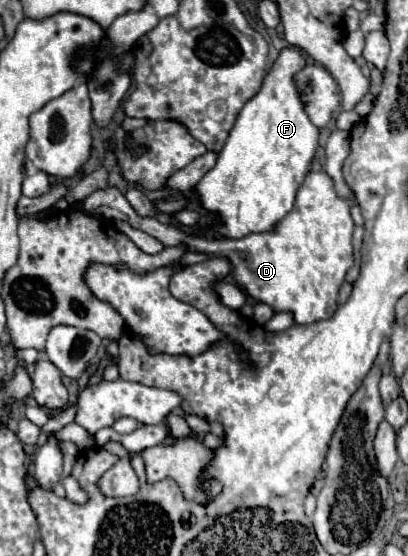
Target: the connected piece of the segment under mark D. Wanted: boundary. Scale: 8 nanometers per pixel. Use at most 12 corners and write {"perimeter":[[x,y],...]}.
{"perimeter":[[309,171],[273,231],[189,237],[117,187],[83,211],[163,245],[227,257],[235,281],[295,323],[329,319],[353,265],[349,203]]}

